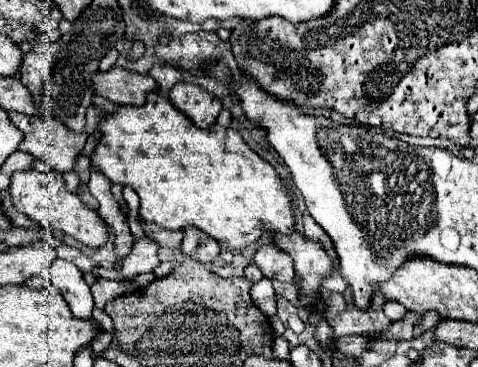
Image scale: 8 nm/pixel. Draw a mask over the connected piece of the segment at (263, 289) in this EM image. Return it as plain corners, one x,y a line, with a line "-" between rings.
260,280
254,283
250,290
252,302
268,316
276,316
276,296
272,290
272,282
270,280

